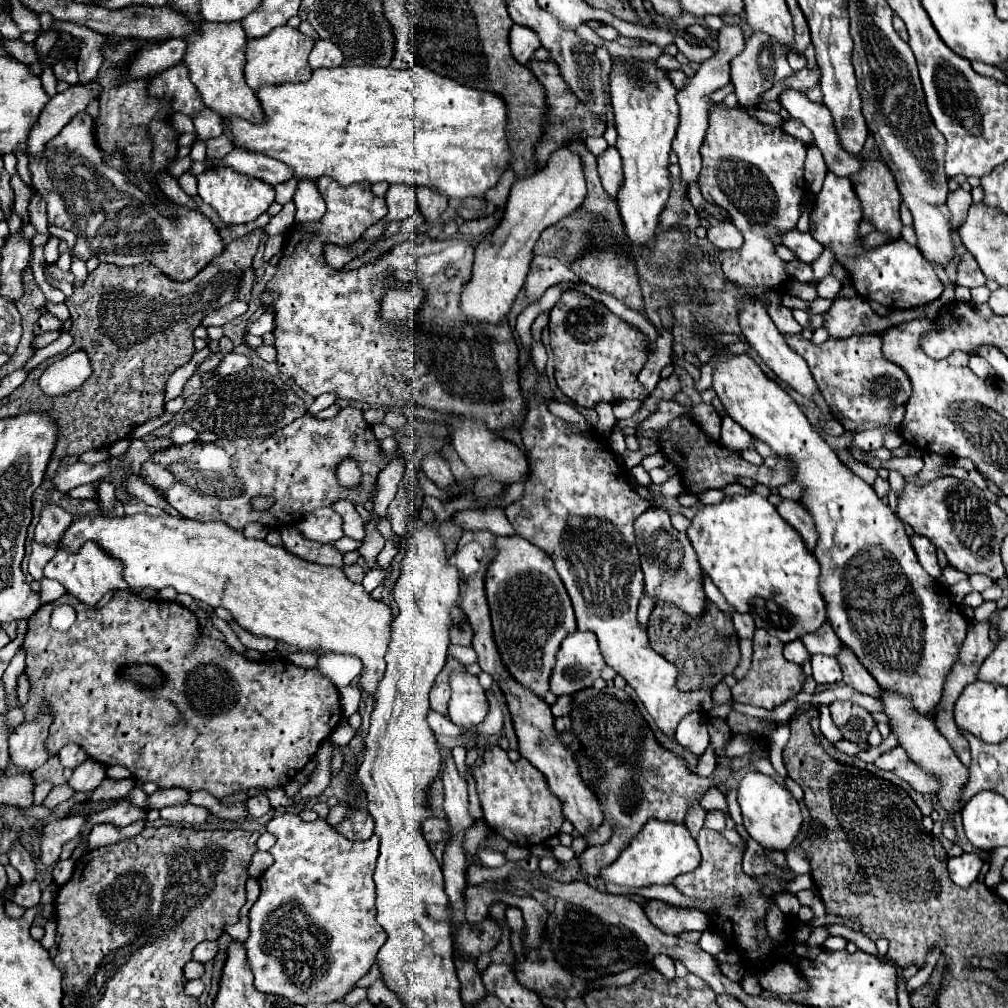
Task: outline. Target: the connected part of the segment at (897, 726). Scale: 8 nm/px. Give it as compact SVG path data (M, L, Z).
M881 688L879 692L879 700L883 704L883 714L889 718L889 726L891 732L897 736L899 746L905 748L907 756L911 758L911 762L915 762L919 768L923 768L927 774L935 776L935 780L941 782L937 802L939 806L949 812L951 816L961 812L961 796L963 796L963 784L967 784L969 780L969 770L961 764L961 760L955 756L955 752L951 750L949 742L941 736L941 732L937 730L933 718L927 718L923 714L917 714L911 708L911 698L903 696L899 692L887 692L885 688Z

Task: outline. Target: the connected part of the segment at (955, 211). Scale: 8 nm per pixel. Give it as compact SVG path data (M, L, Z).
M963 188L951 192L949 198L947 198L947 206L949 206L951 214L953 214L951 226L953 226L953 230L957 230L957 226L959 226L959 224L965 220L965 216L967 216L967 208L971 206L971 192L969 192L969 190L963 190Z

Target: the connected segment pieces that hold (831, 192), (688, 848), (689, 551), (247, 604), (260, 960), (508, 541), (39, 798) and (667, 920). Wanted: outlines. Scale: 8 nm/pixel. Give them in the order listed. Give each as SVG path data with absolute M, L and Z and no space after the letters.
M827 172L823 188L815 198L809 232L819 244L829 248L835 254L837 262L849 272L851 284L857 294L863 300L875 300L889 310L909 310L937 300L945 286L937 278L933 266L921 256L917 246L911 246L903 238L899 238L889 240L879 248L865 248L859 238L861 218L863 212L859 212L859 198L855 196L851 180Z
M649 820L639 834L631 840L631 844L623 850L623 854L607 868L601 870L603 882L625 884L631 888L651 886L651 884L671 884L679 874L687 874L695 870L701 862L701 854L695 838L689 834L685 824Z
M649 508L643 512L635 522L635 534L645 572L645 594L655 598L655 602L673 602L687 614L699 616L705 606L705 592L703 584L699 582L701 566L689 538L673 528L669 514L663 508Z
M135 514L135 516L85 516L77 518L63 532L57 548L67 552L77 552L87 540L93 540L101 546L109 556L123 564L123 578L131 586L131 590L139 592L143 588L163 590L167 586L175 588L179 594L189 594L195 600L217 608L227 608L241 628L257 634L275 638L283 644L295 646L303 652L335 652L335 654L353 654L363 660L363 672L359 686L365 694L373 694L377 690L379 680L385 672L385 652L391 636L391 610L379 600L373 600L361 584L353 584L347 580L341 568L321 566L315 562L307 562L291 552L285 552L283 546L271 546L265 540L249 540L241 530L227 528L227 524L219 522L197 522L181 516L151 516L151 514Z
M279 814L279 816L271 818L267 822L267 832L271 832L271 834L277 836L275 846L269 850L273 854L275 862L273 862L271 868L265 870L263 878L259 880L261 894L259 894L259 900L249 910L251 934L247 938L247 942L245 942L247 962L249 962L249 968L251 968L253 976L255 976L255 988L259 992L263 992L263 994L275 994L275 996L289 998L291 1002L301 1004L301 1006L307 1006L311 1002L315 1002L315 1004L329 1004L329 1002L343 1000L351 992L353 984L359 978L363 978L369 972L369 968L375 964L375 956L377 956L379 948L385 942L385 932L383 932L383 928L375 920L375 882L373 882L373 870L375 870L377 852L379 852L379 838L371 836L365 842L351 842L345 836L341 836L339 832L335 832L325 820L319 818L315 822L303 822L297 814Z
M497 536L495 550L497 554L487 566L487 574L485 574L489 612L493 608L493 618L491 618L493 638L499 648L499 656L505 662L507 672L511 672L511 676L515 676L515 680L519 680L519 684L523 684L531 694L543 698L549 692L549 678L555 666L555 654L561 642L565 640L565 636L577 630L573 606L559 574L555 572L555 566L551 564L549 556L541 548L535 548L529 540L521 536Z
M43 780L41 784L37 784L37 788L35 788L35 798L33 798L33 802L35 802L35 804L43 804L43 800L47 798L47 794L51 792L51 788L53 788L51 780Z
M649 900L643 904L643 910L647 912L651 924L655 924L661 932L667 934L681 934L687 930L707 930L709 922L707 916L701 912L687 912L687 910L679 910L667 902L661 900Z

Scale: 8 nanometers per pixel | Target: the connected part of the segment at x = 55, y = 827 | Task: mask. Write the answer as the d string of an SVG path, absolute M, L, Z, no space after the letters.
M71 816L71 818L49 818L49 824L41 830L41 854L39 860L45 866L51 866L59 860L61 848L65 842L75 838L81 826L87 822L85 816Z

